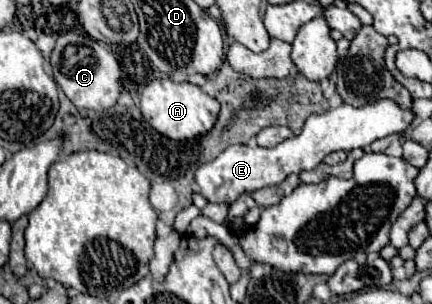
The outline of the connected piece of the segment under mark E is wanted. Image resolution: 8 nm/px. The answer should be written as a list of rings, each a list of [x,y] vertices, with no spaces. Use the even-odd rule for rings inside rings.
[[[377,100],[363,108],[341,104],[335,110],[309,116],[299,136],[293,136],[273,148],[261,148],[261,146],[251,148],[245,144],[229,146],[215,160],[199,166],[195,172],[195,180],[201,186],[201,194],[207,202],[231,206],[241,194],[247,192],[251,194],[265,186],[277,186],[289,174],[301,174],[303,170],[317,168],[329,152],[337,152],[337,150],[349,152],[355,148],[369,148],[369,144],[379,138],[385,138],[395,132],[405,132],[411,120],[413,120],[413,110],[401,110],[393,100]]]

